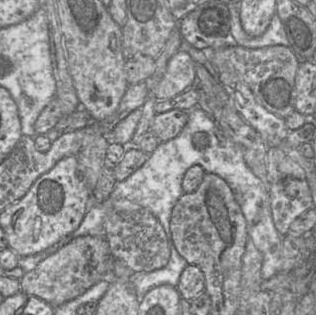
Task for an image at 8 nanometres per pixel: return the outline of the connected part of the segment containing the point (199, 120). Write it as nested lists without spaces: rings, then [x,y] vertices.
[[[199,106],[188,112],[187,123],[175,138],[160,142],[158,147],[149,155],[148,160],[139,169],[127,179],[116,183],[105,201],[93,203],[88,208],[81,224],[74,232],[42,252],[20,257],[18,266],[25,273],[29,272],[35,269],[42,260],[77,237],[86,235],[105,236],[105,222],[108,215],[112,211],[115,202],[125,198],[148,209],[159,220],[165,230],[170,247],[170,259],[165,267],[151,272],[132,273],[131,285],[136,295],[138,298],[142,298],[151,289],[164,284],[177,287],[181,274],[188,263],[179,254],[174,245],[170,220],[172,210],[183,194],[182,181],[184,174],[193,165],[202,166],[205,172],[214,173],[229,184],[246,219],[249,239],[263,255],[261,277],[264,280],[268,280],[280,273],[284,237],[278,232],[273,221],[268,186],[248,167],[244,160],[242,148],[226,136],[214,118]]]

